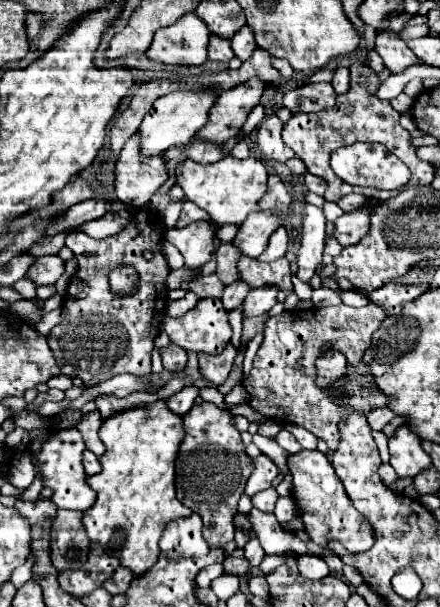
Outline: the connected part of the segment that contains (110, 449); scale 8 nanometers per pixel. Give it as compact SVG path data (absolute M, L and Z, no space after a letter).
M159 398L153 404L133 406L127 410L113 412L101 426L99 438L105 444L105 454L99 458L101 472L87 478L87 484L97 492L97 502L83 514L83 526L91 542L97 542L103 550L115 554L121 566L127 566L135 576L145 574L159 556L159 538L171 520L189 516L191 510L183 506L175 496L175 460L179 446L185 438L181 416L167 408L167 400Z

